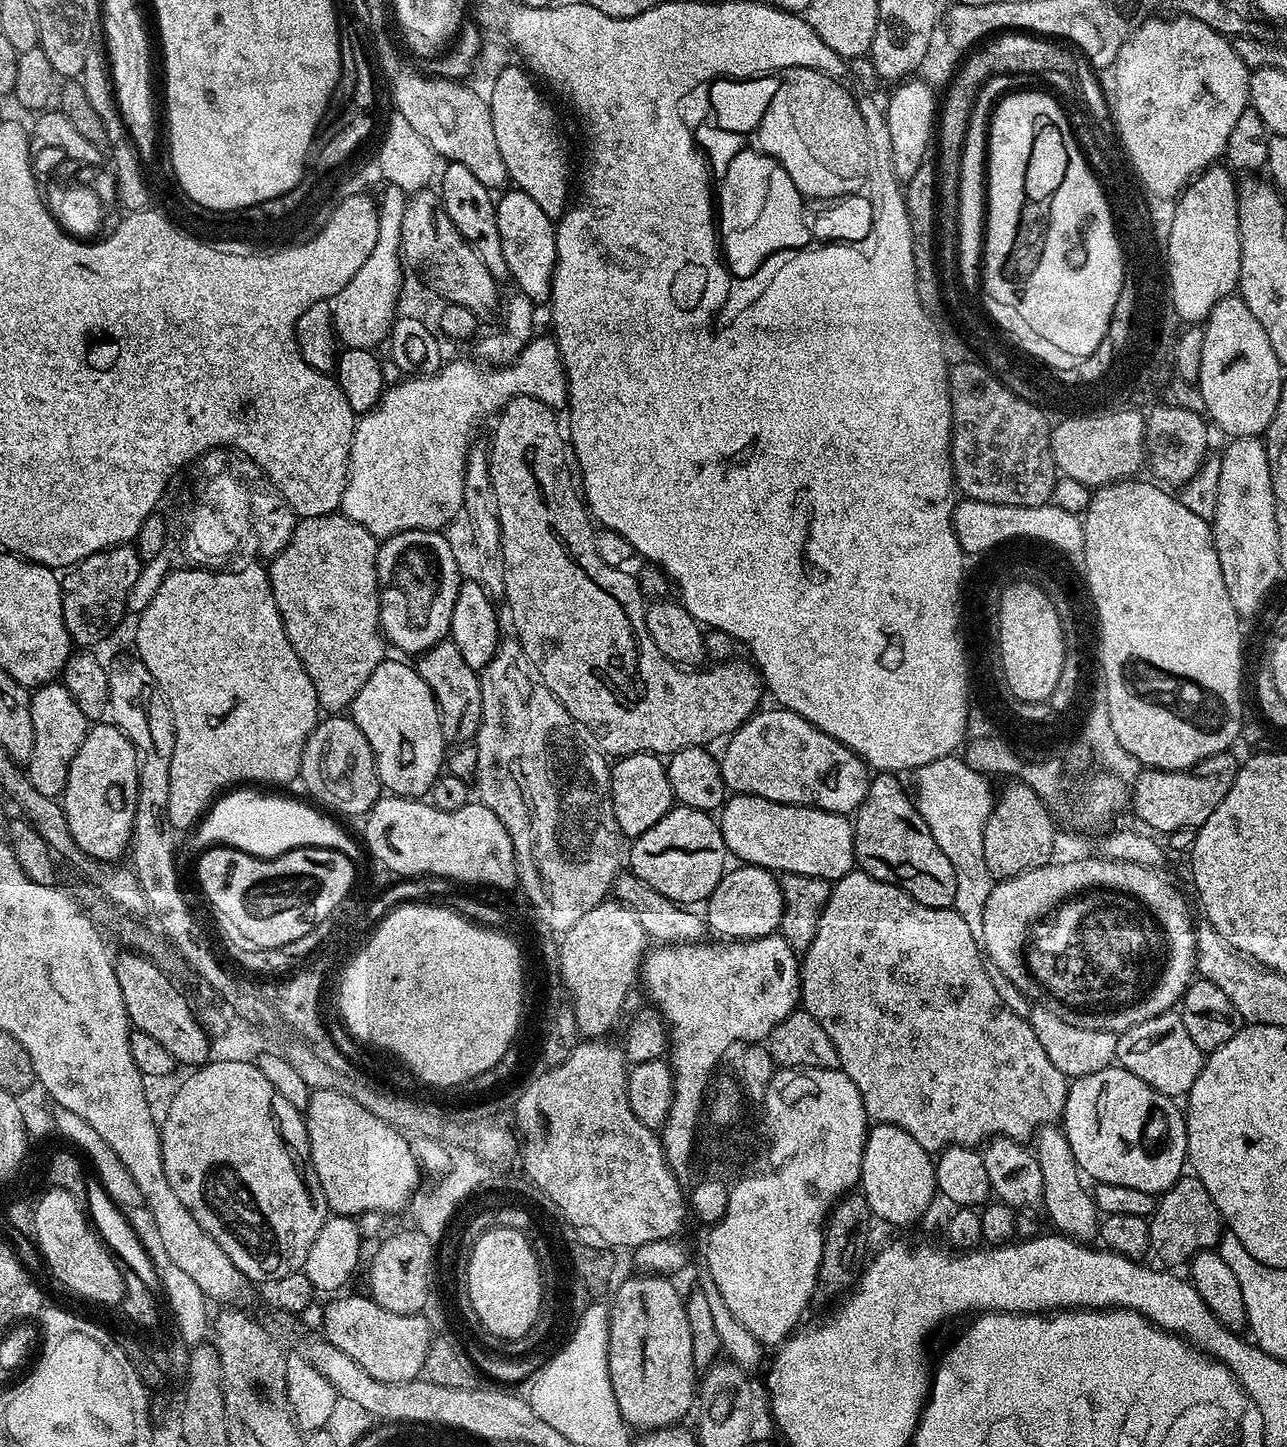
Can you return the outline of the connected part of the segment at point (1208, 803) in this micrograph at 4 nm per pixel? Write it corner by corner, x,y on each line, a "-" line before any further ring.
1229,751
1219,752
1186,770
1167,772
1161,768
1144,768
1137,774
1136,781
1131,781
1130,808
1136,811
1145,829
1153,828
1148,829
1153,833
1201,828
1206,818
1214,814
1218,802
1226,798
1230,786
1234,786
1237,771
1238,765

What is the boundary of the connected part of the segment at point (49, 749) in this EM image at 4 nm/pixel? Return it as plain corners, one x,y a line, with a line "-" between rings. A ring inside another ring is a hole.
63,682
42,684
31,693
32,705
30,718
34,722
34,754
30,754
26,771
30,782
42,794
53,798
59,797
66,786
66,778
70,774
70,762
74,762
74,754
78,754
78,746
86,738
90,722
78,710
74,698
70,698
70,690
66,690

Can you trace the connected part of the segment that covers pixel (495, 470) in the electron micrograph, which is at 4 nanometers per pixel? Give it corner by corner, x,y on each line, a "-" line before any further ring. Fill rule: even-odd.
513,396
511,402
495,417
494,423
496,425
494,425
494,431
498,434
498,452
500,450
506,450
506,436
508,438
510,436
524,436
526,437
529,456
504,456
504,452
500,452
500,456
496,456
496,451
491,447
488,448
490,478
494,482
494,495
498,498
500,549
502,550
502,558
504,559
503,599
505,601
508,600
508,612
512,615
512,624
516,627
516,636
520,639
521,646
524,647
522,649
523,655
528,656
530,662
534,662
534,666
542,674
542,678
546,682
548,689
566,706
566,710
571,714
577,725
581,729
586,730
586,732
588,728
589,733
587,732
587,735
594,741
595,747
609,757
633,756
639,752
671,754
683,748
698,748
711,745
711,740
716,740
719,736
721,738
731,736
733,732
737,732
752,716
756,715
758,709
761,707
760,688
762,692
762,677
759,671
748,662
745,662
745,664
724,664
721,668
708,668
705,672
692,672
696,670
685,670
683,667
673,664
672,661
667,660
660,653
658,646
654,646
654,642
646,630
646,618
643,611
633,617
628,616
622,610
622,606
618,606
618,602
614,602
614,598
610,598
610,594
606,594
606,590
602,590
600,586
594,586
594,582
590,582
590,578
586,578
586,572
592,572
594,574
594,566
600,564
600,560
596,556
602,551
601,545
596,544
597,529
594,527
593,517
589,513
587,503
582,499
582,492
578,487
577,481
574,479
573,469
572,472
568,469
570,456
566,451
566,440
562,435
561,425
559,428
556,424
528,424
528,407
530,407
530,401
527,396
-
580,558
582,558
582,566
586,566
586,571
582,570
582,566
577,565
-
636,668
640,671
641,681
636,680
-
643,688
648,692
692,692
692,696
686,697
681,702
680,708
672,709
667,708
664,704
644,704
643,698
640,697
640,691

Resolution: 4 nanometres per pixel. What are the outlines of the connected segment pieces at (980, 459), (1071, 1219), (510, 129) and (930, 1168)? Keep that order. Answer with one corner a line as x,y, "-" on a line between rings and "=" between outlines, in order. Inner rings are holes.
957,368
953,377
955,388
956,412
952,416
952,476
956,479
956,487
961,497
978,502
990,502
998,506
1042,506
1052,499
1052,491
1058,479
1054,454
1052,453
1052,429
1049,428
1044,417
1044,408
1039,404
1032,404
1018,394
1012,392
1004,384
997,384
988,373
978,368
=
1049,1126
1040,1129
1034,1137
1034,1153
1038,1166
1041,1167
1042,1182
1044,1183
1044,1199
1042,1209
1048,1215
1055,1231
1072,1240
1092,1242
1097,1239
1102,1219
1096,1210
1096,1203
1092,1201
1091,1191
1082,1179
1082,1173
1074,1154
1070,1150
1070,1142
1064,1136
1064,1129
1060,1126
-
1081,1180
1081,1181
1080,1181
-
1084,1183
1084,1184
1083,1184
=
516,67
505,68
492,82
490,103
494,139
498,141
502,162
506,162
509,181
519,191
530,194
530,198
538,202
538,207
556,222
570,207
568,160
564,157
560,120
555,110
544,101
543,94
536,89
537,81
523,67
=
873,1123
868,1129
866,1146
862,1150
859,1191
866,1198
873,1217
885,1220
896,1228
904,1228
920,1220
928,1212
932,1199
937,1199
936,1162
906,1130
893,1124

